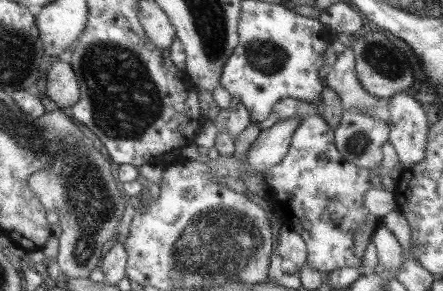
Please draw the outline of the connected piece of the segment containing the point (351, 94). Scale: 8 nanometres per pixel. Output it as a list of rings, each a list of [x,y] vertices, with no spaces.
[[[345,47],[331,64],[332,66],[324,78],[324,84],[335,91],[335,95],[339,97],[342,113],[351,110],[359,111],[359,113],[383,121],[385,125],[389,126],[387,100],[375,98],[361,88],[354,70],[354,62],[352,48]]]

